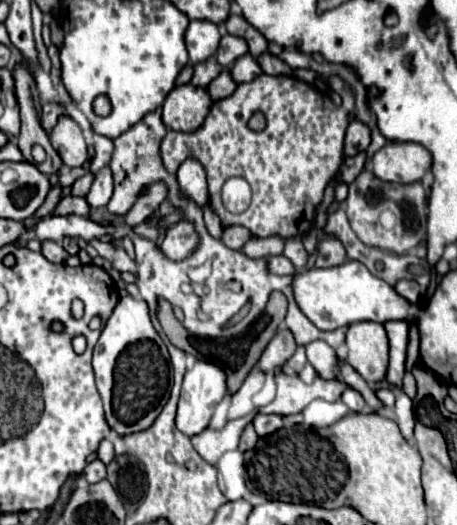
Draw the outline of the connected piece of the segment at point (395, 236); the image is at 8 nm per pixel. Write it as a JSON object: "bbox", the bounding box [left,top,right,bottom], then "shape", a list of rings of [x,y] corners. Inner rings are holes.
{"bbox":[346,170,426,254],"shape":[[[364,170],[352,184],[346,198],[346,214],[356,236],[370,248],[380,248],[394,254],[406,254],[416,248],[426,238],[426,190],[422,182],[414,184],[392,184],[378,180],[372,172]],[[390,210],[396,214],[398,222],[392,230],[386,230],[380,224],[380,214]]]}

